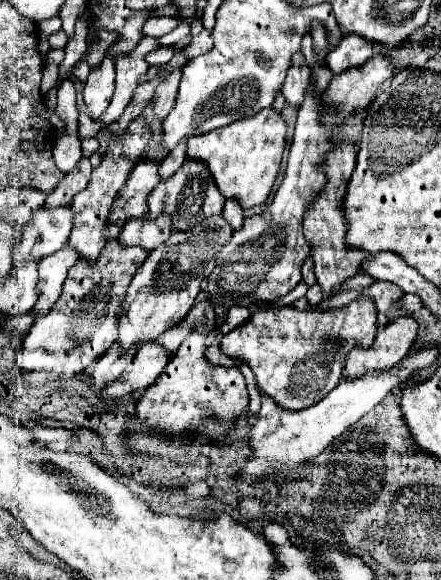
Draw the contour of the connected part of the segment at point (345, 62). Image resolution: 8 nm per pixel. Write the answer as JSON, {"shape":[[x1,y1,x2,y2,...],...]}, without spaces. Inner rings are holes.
{"shape":[[345,35,341,43,329,53,327,67,339,75,351,67,363,65,367,59,371,59,379,51,379,45,373,41,365,41,359,35]]}

